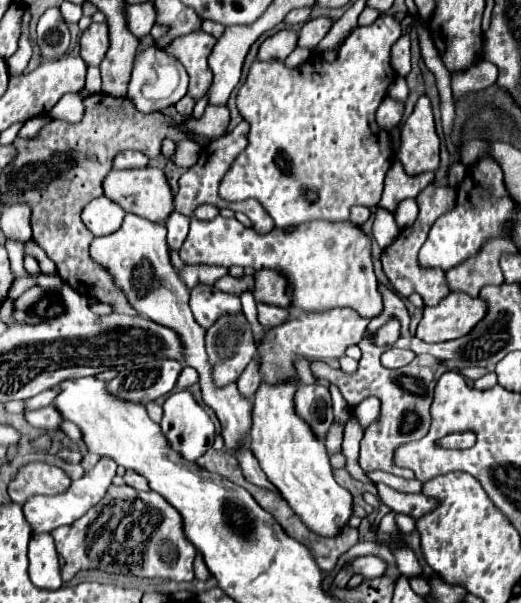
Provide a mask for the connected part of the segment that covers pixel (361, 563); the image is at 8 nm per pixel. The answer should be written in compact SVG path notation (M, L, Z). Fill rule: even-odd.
M363 556L353 560L353 572L361 572L365 579L381 577L387 570L387 564L377 556Z

